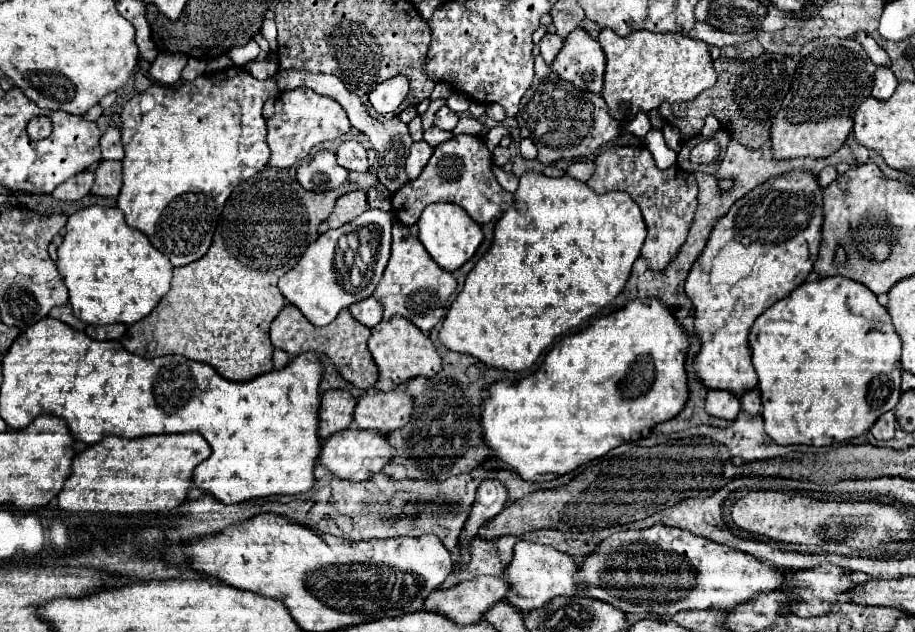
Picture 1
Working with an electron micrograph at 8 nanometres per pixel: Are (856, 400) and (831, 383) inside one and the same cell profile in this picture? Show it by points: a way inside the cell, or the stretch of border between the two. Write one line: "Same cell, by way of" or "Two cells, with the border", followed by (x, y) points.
Same cell, by way of (842, 394)

